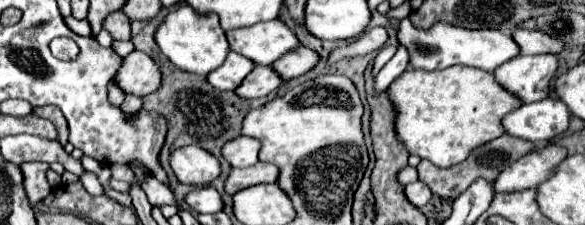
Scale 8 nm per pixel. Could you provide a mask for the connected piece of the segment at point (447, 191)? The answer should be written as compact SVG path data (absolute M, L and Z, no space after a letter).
M502 134L500 138L492 140L490 144L482 144L474 152L470 152L470 156L462 164L456 164L456 166L450 166L450 168L438 168L432 162L422 160L418 164L418 178L432 190L434 196L438 196L442 200L456 200L476 178L494 180L502 172L502 166L508 168L510 164L514 164L518 158L522 158L524 154L528 154L532 150L534 150L532 142L526 142L526 140Z

